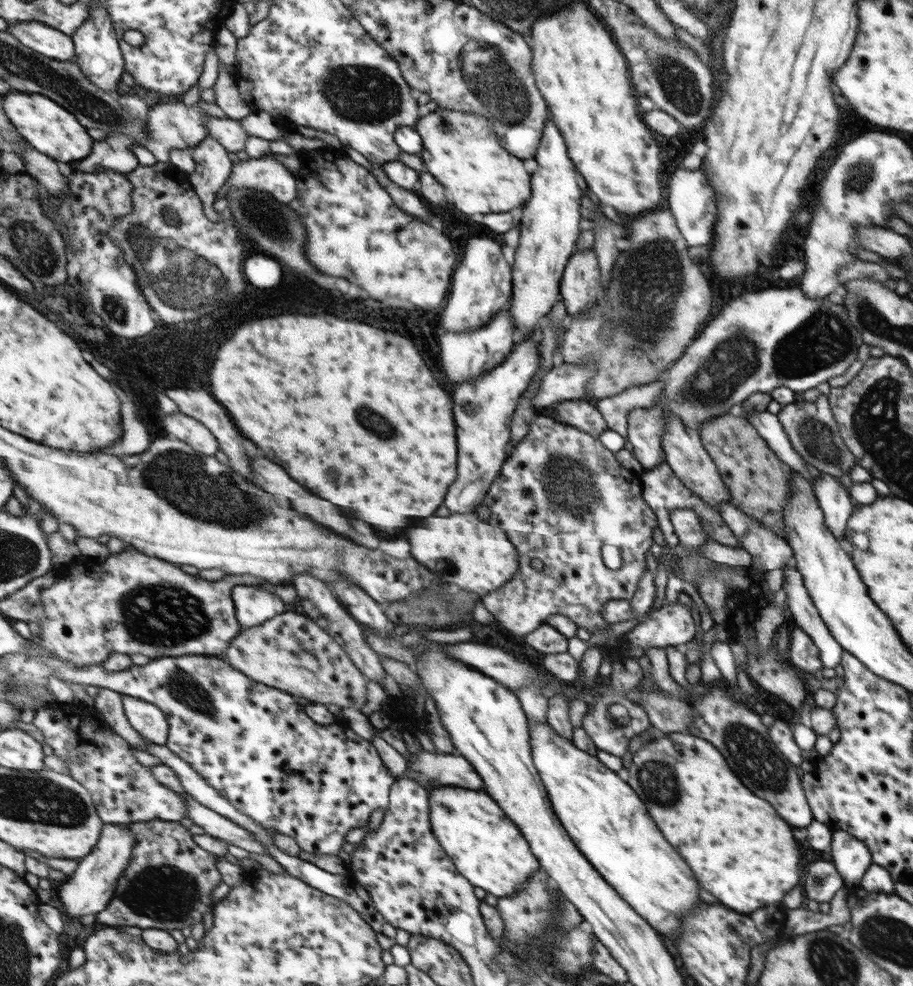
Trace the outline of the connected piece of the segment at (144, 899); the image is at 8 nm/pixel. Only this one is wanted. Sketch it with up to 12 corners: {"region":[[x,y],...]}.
{"region":[[180,822],[138,846],[107,926],[182,930],[216,909],[218,856]]}

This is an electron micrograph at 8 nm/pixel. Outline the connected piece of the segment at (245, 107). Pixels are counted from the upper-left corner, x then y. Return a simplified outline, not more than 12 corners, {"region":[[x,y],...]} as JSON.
{"region":[[221,61],[214,89],[229,118],[244,120],[255,107],[244,98],[236,75]]}

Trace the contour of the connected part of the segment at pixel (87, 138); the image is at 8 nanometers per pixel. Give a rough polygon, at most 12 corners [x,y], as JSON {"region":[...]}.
{"region":[[44,94],[5,95],[10,120],[40,152],[77,163],[94,138]]}

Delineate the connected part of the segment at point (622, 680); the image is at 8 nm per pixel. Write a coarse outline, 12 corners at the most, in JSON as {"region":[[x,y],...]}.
{"region":[[640,660],[611,663],[610,685],[594,693],[584,730],[617,757],[651,726],[628,699],[643,680]]}

